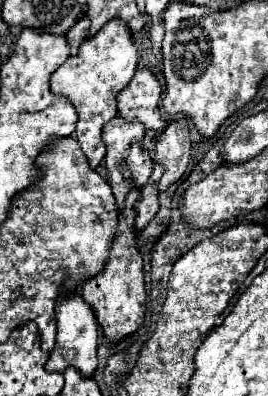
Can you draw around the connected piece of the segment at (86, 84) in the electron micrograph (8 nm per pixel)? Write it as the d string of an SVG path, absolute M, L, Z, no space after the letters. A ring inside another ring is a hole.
M114 18L96 36L86 38L80 44L78 56L70 56L50 78L52 92L68 96L78 112L76 140L86 158L90 158L88 162L92 168L96 168L106 154L106 144L102 140L102 126L112 116L118 114L116 94L122 90L122 86L130 82L130 78L136 72L136 64L138 64L136 40L124 22L120 18Z

